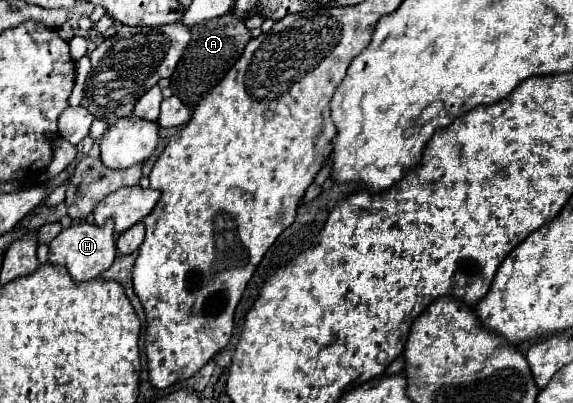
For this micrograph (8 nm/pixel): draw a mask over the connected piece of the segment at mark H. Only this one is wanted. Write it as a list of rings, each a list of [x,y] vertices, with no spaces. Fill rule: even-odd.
[[[106,220],[104,226],[82,222],[82,224],[76,224],[76,226],[62,230],[50,242],[50,254],[48,254],[48,262],[66,266],[74,280],[90,280],[90,278],[100,276],[104,270],[108,270],[112,266],[114,258],[116,258],[114,220]]]

